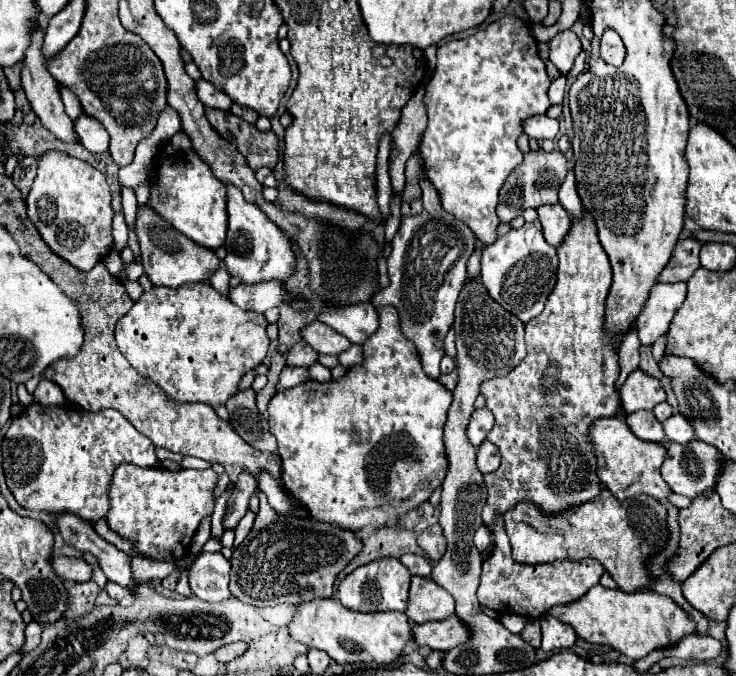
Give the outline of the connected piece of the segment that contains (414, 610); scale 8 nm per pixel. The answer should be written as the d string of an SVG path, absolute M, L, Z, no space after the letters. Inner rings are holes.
M412 577L410 583L410 601L406 615L412 623L426 623L426 621L442 621L454 615L454 601L452 595L436 585L430 577Z

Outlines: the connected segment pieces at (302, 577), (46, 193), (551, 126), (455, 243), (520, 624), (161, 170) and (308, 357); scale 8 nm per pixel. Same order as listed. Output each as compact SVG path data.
M260 493L260 511L248 537L234 549L232 571L230 571L230 593L248 605L280 605L280 603L304 603L314 597L332 597L336 575L360 553L362 541L354 531L340 529L336 525L320 523L314 519L302 519L290 515L278 515Z
M50 151L38 159L38 175L26 199L28 217L44 243L70 265L90 271L112 249L112 197L106 177L90 163L60 151Z
M536 115L524 119L522 129L532 139L554 139L558 135L558 121L546 115Z
M444 209L436 213L422 211L412 217L402 217L402 223L392 239L392 253L388 257L388 275L392 283L390 287L378 291L372 299L372 305L376 307L392 305L398 309L402 331L418 347L422 367L426 375L432 379L440 377L440 359L444 357L444 337L454 321L454 305L466 281L466 261L474 253L474 247L476 247L474 243L476 243L476 237L472 229L468 229L468 225L464 225L462 221L456 221L456 217L452 217L452 213L446 213Z
M507 613L501 616L500 622L511 633L520 634L527 623L527 618L522 617L520 615L514 615L511 613Z
M176 133L164 145L158 157L156 175L152 179L148 205L198 245L218 249L224 245L228 229L226 187L216 181L212 169L208 169L208 165L200 161L200 157L190 147L192 145L184 133Z
M304 341L296 343L288 351L288 365L294 365L294 367L310 367L316 361L318 361L318 353L314 353L312 347L308 347Z

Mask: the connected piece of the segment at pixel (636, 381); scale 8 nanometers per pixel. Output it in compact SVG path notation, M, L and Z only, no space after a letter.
M636 369L628 375L620 389L622 407L626 413L636 413L640 409L652 409L654 405L666 401L666 391L662 389L660 381Z

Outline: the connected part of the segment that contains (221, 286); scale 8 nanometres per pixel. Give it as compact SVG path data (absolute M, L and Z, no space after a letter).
M224 265L210 277L210 285L220 291L222 295L228 295L228 287L230 287L230 273L228 269L224 269Z

